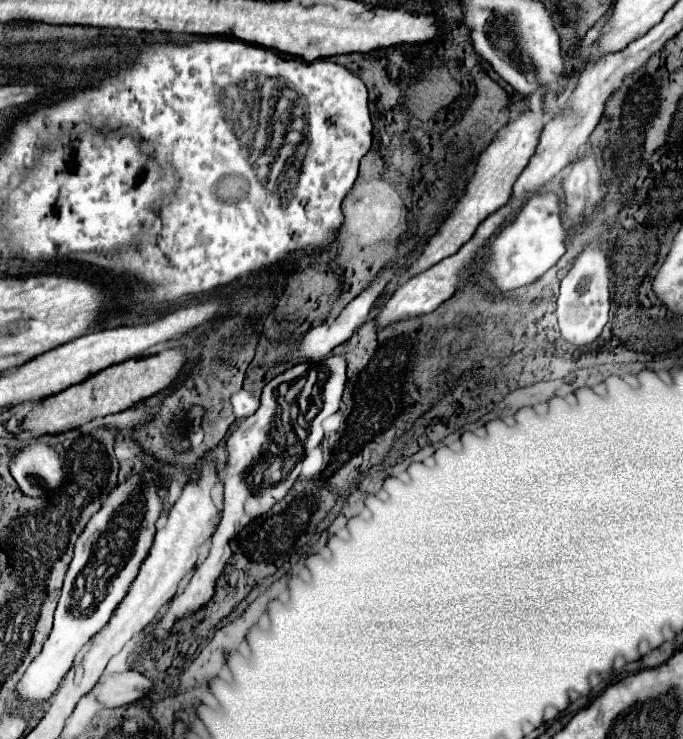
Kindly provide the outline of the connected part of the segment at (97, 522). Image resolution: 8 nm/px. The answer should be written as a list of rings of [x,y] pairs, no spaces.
[[[134,475],[126,483],[114,487],[106,505],[88,521],[84,533],[76,541],[74,559],[64,579],[62,597],[54,615],[54,629],[44,643],[42,653],[30,663],[16,687],[18,701],[44,703],[44,699],[50,699],[80,647],[108,623],[150,551],[156,533],[154,523],[160,517],[160,511],[160,487],[152,479]]]

